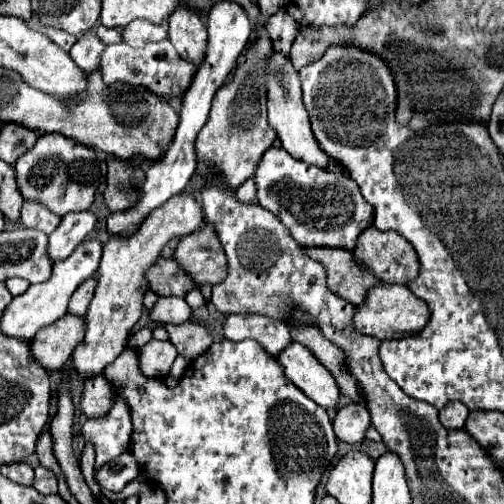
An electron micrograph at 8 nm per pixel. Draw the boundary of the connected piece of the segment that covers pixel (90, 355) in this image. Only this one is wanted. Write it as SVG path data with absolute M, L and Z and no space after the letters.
M179 193L171 197L171 201L155 209L133 237L127 237L125 241L119 237L109 239L109 243L103 247L97 289L85 315L85 337L71 355L73 369L81 381L101 375L105 365L115 361L119 353L127 347L127 337L141 317L143 295L149 289L145 281L145 271L157 261L165 243L173 237L185 237L193 233L201 227L201 223L203 213L197 199L191 193Z

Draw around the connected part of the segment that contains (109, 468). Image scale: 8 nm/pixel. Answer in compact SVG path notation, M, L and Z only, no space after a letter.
M125 451L123 455L115 457L115 461L109 461L99 469L97 481L105 489L109 489L113 493L121 493L127 483L137 479L139 471L141 469L139 469L139 463L135 461L135 457L129 451Z

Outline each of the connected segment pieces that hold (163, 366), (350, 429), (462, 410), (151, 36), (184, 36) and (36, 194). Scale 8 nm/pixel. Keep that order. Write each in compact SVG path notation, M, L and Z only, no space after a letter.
M151 339L139 349L139 369L145 377L165 377L175 361L175 347L171 341Z
M349 403L337 409L337 417L333 419L335 437L345 443L361 443L365 439L365 431L371 425L371 417L365 405Z
M459 401L449 403L439 411L439 419L441 419L443 427L447 427L447 429L463 429L467 415L469 415L469 409Z
M131 21L125 29L123 29L123 41L131 47L145 47L147 43L153 41L163 41L167 39L167 23L161 25L153 25L151 21Z
M177 7L169 17L169 41L183 59L199 65L207 49L207 27L195 11Z
M61 133L41 135L31 151L23 153L15 163L17 185L25 199L37 199L57 215L67 215L73 211L87 211L99 185L107 177L107 161L91 147L85 147Z

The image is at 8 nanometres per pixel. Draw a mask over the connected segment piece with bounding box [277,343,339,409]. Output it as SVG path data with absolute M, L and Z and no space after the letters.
M289 343L277 355L277 361L283 365L283 375L293 381L293 385L299 385L299 389L303 389L303 393L307 393L317 405L323 405L325 409L337 405L339 387L335 385L335 379L331 379L331 373L315 361L307 347Z

